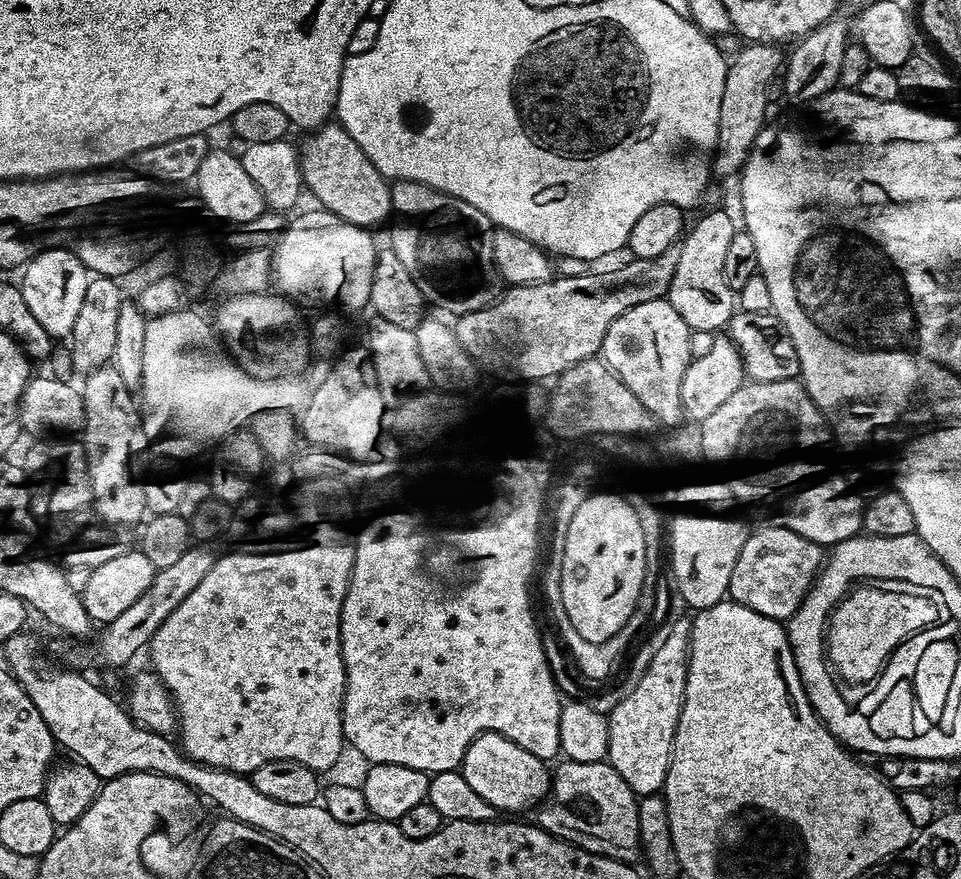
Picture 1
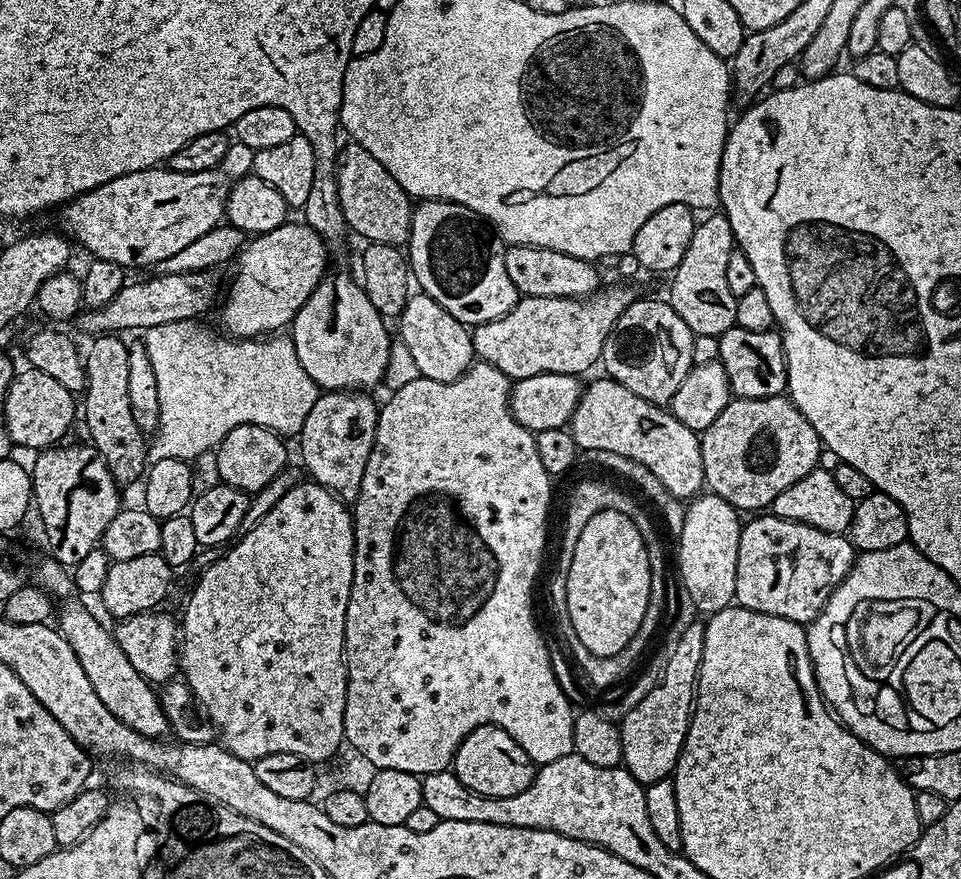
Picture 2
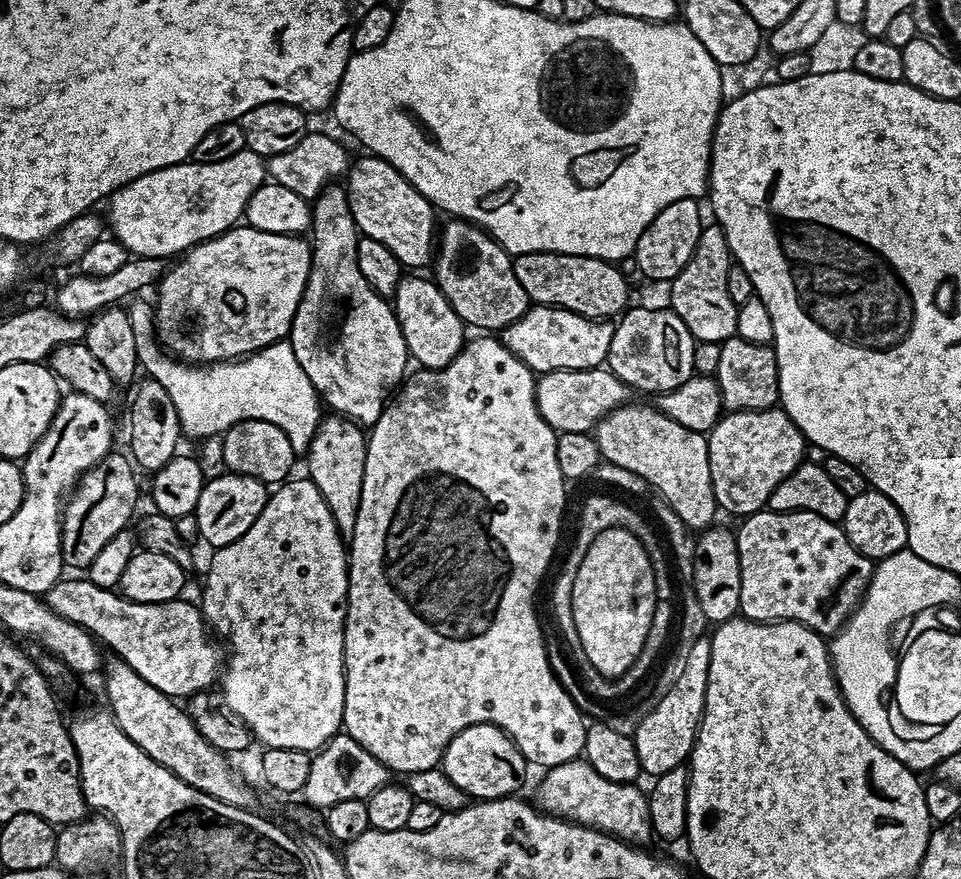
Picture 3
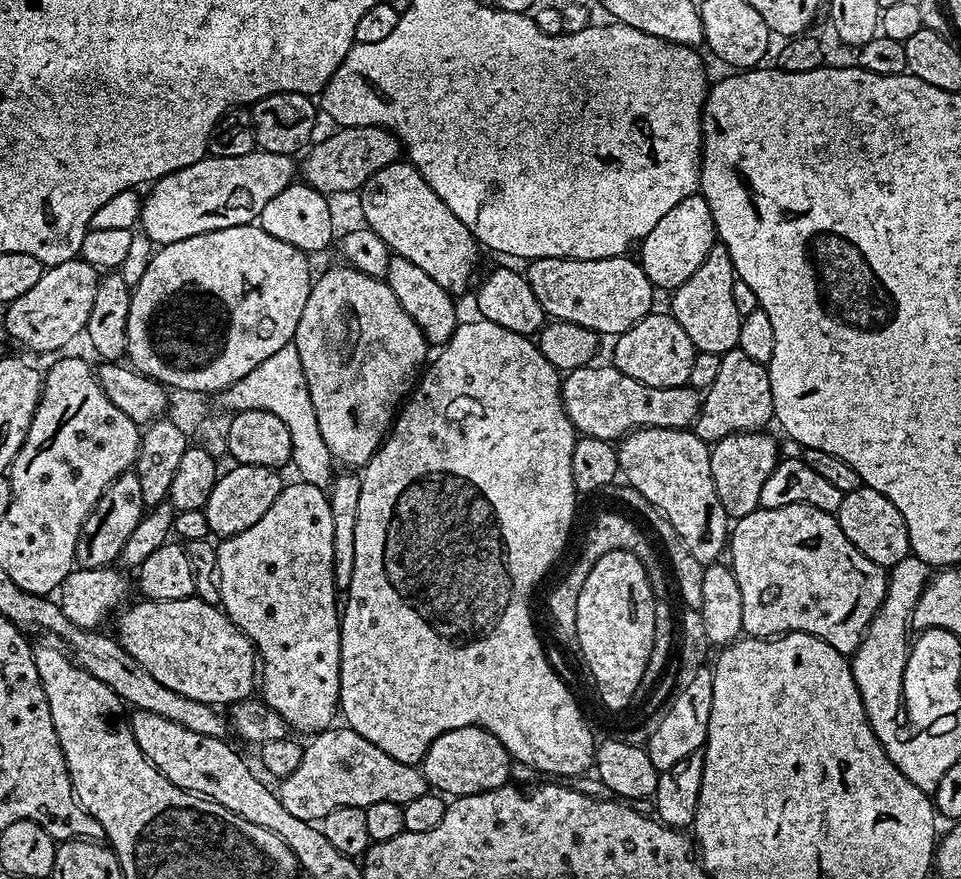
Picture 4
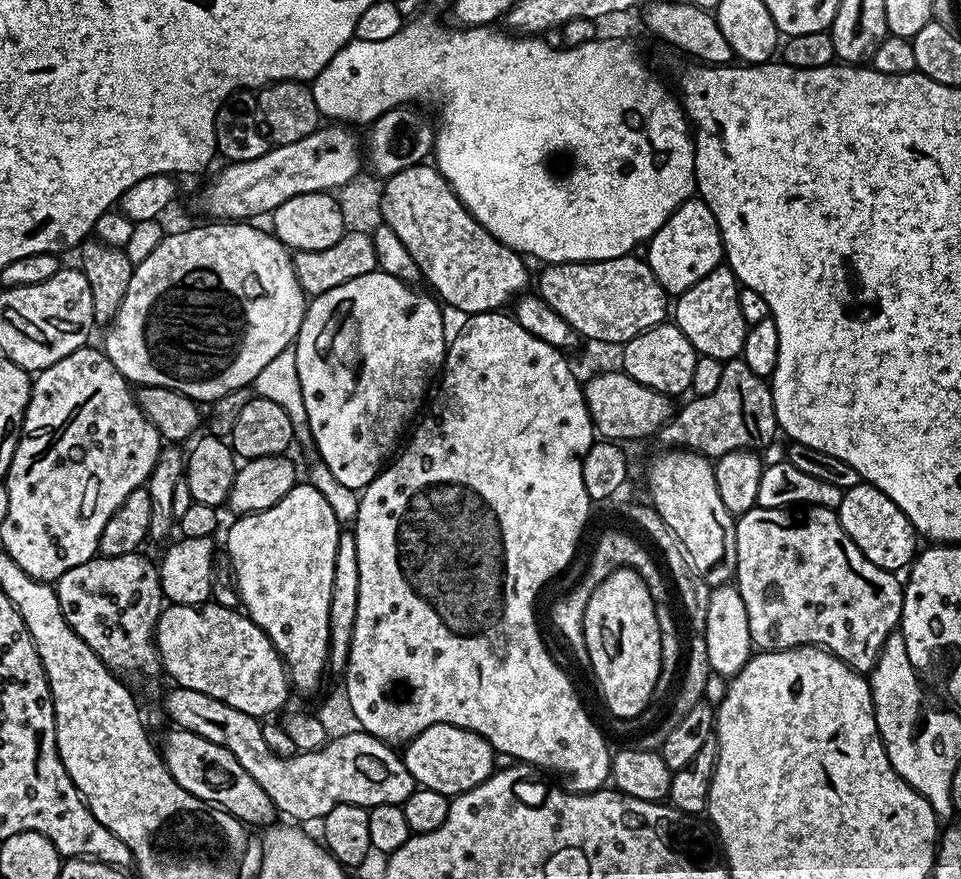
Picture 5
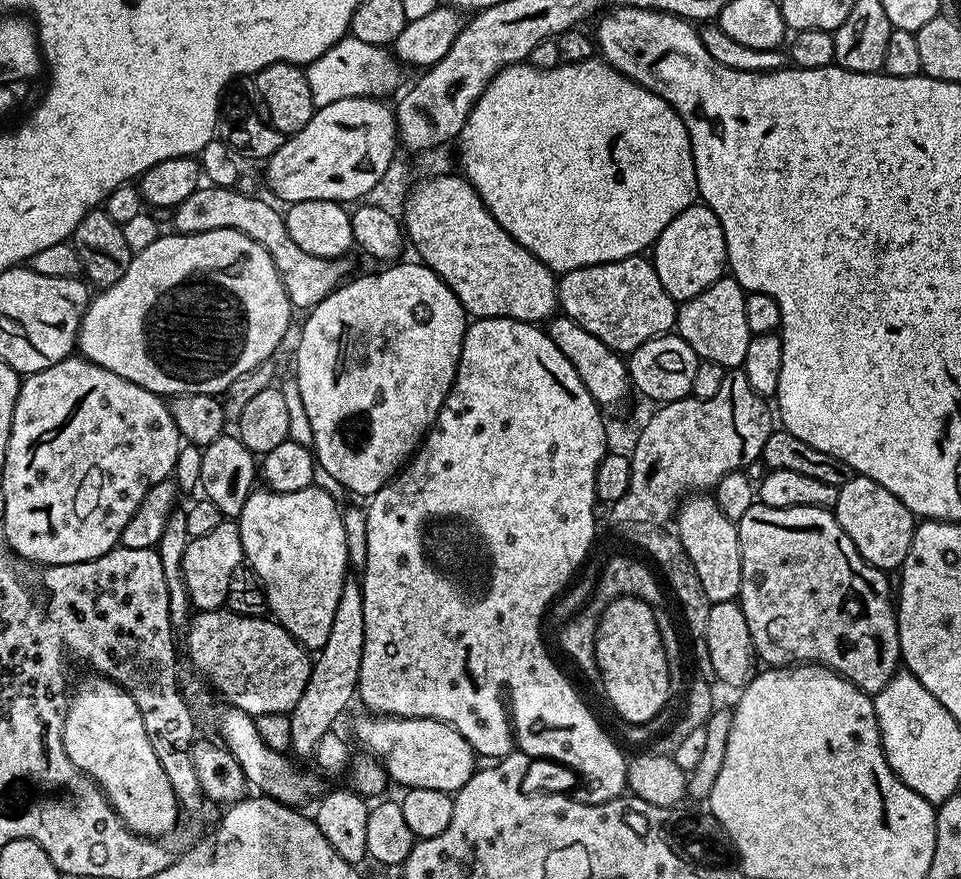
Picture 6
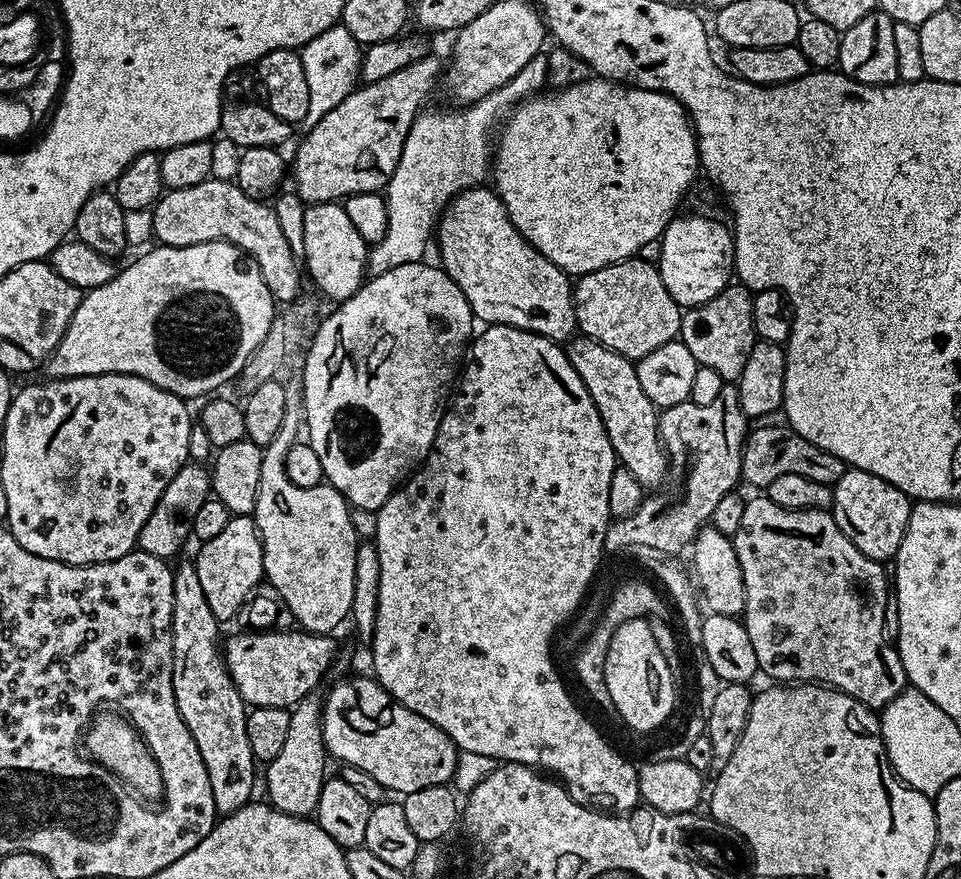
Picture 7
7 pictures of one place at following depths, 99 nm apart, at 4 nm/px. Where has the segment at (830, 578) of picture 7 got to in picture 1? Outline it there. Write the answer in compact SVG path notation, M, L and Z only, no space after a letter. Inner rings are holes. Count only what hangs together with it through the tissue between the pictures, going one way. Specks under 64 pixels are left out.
M783 523L753 527L744 539L738 562L734 562L728 596L742 606L750 606L750 610L758 610L758 614L766 614L766 618L786 622L816 583L825 559L826 552L821 545L802 538L802 534L794 534Z

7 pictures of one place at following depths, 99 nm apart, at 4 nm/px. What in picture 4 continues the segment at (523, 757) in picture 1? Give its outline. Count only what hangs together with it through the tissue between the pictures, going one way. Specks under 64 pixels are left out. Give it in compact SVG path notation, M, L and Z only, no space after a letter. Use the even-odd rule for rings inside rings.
M459 728L442 734L430 746L422 761L422 771L429 785L452 798L505 787L512 767L514 761L502 742L498 742L498 738L485 728Z

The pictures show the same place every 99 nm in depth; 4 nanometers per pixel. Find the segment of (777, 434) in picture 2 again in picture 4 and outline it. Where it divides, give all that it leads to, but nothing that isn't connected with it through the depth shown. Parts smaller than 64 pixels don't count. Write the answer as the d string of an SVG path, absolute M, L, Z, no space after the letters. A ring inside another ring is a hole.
M764 430L735 432L711 445L710 470L714 478L714 486L722 506L730 518L745 516L760 507L762 482L766 482L766 478L770 478L770 474L778 462L776 440L772 436L767 436L768 434Z

